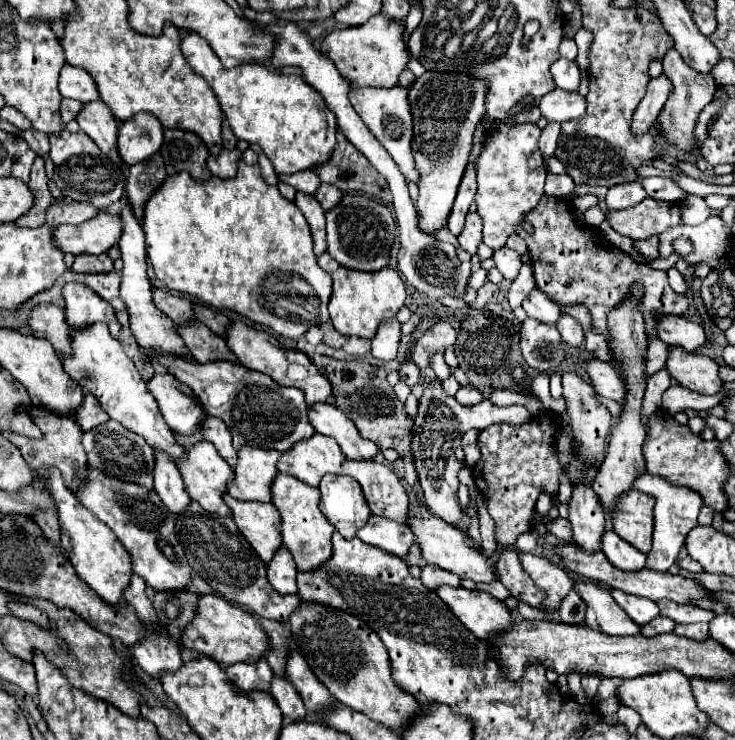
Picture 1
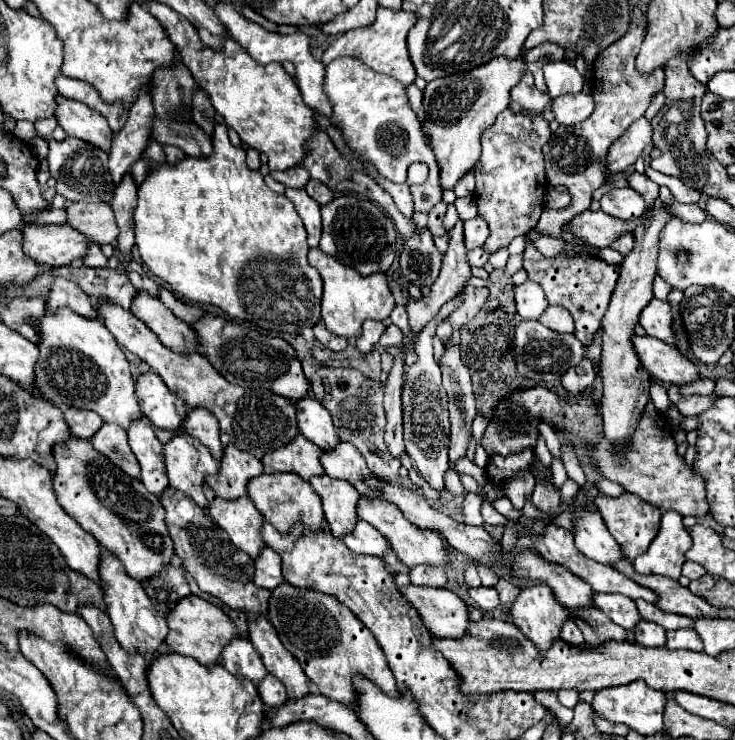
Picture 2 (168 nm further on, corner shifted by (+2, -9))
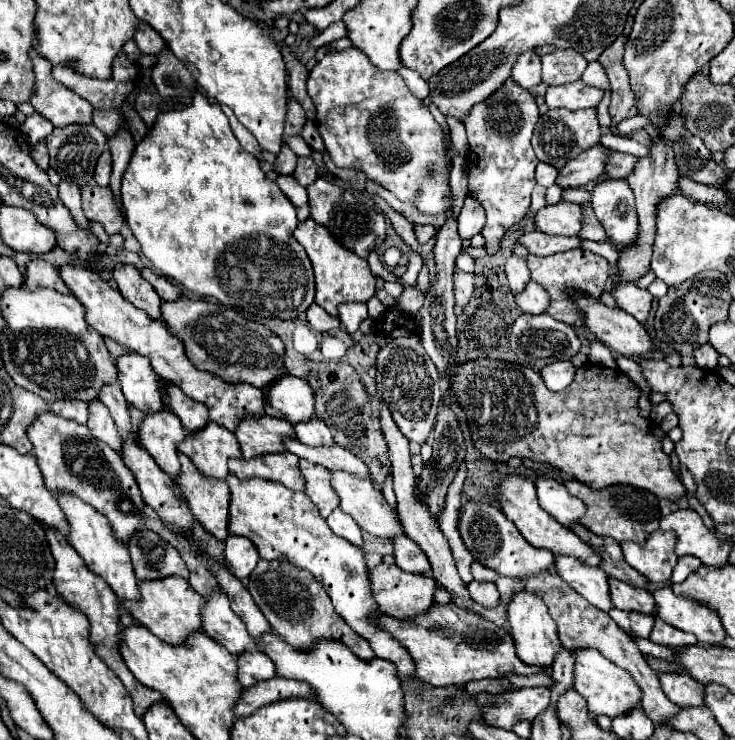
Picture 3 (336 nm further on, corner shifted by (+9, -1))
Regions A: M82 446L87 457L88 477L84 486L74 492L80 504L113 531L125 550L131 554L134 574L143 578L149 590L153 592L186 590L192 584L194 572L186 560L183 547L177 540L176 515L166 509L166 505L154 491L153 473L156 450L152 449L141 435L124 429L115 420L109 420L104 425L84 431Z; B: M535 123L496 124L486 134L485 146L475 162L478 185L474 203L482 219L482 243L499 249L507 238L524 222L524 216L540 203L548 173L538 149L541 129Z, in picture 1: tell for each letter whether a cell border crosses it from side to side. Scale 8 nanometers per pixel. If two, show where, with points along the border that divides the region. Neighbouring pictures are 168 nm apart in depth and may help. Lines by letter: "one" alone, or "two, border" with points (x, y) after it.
A: two, border (88, 466), (95, 467), (109, 476), (125, 482), (134, 482), (147, 490), (153, 491)
B: one

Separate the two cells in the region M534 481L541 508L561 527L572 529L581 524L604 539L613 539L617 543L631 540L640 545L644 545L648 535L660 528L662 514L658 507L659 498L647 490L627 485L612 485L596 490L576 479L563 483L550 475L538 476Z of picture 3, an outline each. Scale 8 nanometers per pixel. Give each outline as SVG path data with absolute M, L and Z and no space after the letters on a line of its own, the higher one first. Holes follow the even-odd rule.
M550 475L534 479L541 508L546 510L561 527L572 529L581 524L586 505L579 498L571 496L563 482Z
M576 479L564 482L564 486L571 496L579 498L586 505L581 525L604 539L613 539L617 543L631 540L644 545L648 535L658 530L662 514L658 507L659 498L647 490L627 485L612 485L603 490L596 490L590 486L577 482Z

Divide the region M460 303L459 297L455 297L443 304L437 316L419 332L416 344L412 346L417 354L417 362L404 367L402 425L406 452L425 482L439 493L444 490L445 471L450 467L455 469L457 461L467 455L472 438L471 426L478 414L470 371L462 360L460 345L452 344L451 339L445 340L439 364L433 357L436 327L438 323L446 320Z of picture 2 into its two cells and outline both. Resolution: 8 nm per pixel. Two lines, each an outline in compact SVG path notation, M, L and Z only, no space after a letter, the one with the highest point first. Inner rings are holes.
M459 297L452 298L443 304L433 320L429 321L419 332L416 344L412 347L417 354L417 362L405 366L402 388L402 425L406 452L412 458L413 465L431 488L441 492L444 490L445 471L450 468L448 448L450 421L448 412L448 396L442 386L442 373L433 357L433 340L438 323L446 320L459 307Z
M448 339L443 342L443 348L443 355L439 360L438 366L442 373L442 386L448 396L448 412L450 421L448 448L449 466L455 469L457 461L467 455L470 440L472 438L471 426L473 426L473 421L475 420L478 412L477 409L475 409L476 402L470 371L462 360L460 345L452 344L451 339Z

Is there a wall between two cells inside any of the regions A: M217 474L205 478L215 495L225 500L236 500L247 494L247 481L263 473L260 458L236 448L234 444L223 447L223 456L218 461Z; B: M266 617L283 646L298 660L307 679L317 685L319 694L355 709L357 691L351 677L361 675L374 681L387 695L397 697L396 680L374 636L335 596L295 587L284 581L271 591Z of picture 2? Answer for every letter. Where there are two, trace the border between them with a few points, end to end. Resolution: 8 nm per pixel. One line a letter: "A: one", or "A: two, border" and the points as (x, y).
A: one
B: one

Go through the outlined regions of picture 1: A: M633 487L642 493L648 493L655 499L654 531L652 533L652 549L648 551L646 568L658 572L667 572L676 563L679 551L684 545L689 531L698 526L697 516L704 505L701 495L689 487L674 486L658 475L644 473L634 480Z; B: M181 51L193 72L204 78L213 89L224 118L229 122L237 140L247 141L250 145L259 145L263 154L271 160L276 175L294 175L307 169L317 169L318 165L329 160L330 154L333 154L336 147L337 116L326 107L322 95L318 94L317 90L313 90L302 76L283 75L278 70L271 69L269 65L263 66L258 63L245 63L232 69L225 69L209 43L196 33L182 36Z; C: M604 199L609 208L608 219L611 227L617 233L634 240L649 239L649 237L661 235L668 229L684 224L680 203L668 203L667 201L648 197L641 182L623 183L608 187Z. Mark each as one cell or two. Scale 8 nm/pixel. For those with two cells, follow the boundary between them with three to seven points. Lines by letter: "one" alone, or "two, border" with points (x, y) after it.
A: one
B: one
C: two, border (647, 197), (634, 206), (609, 212)

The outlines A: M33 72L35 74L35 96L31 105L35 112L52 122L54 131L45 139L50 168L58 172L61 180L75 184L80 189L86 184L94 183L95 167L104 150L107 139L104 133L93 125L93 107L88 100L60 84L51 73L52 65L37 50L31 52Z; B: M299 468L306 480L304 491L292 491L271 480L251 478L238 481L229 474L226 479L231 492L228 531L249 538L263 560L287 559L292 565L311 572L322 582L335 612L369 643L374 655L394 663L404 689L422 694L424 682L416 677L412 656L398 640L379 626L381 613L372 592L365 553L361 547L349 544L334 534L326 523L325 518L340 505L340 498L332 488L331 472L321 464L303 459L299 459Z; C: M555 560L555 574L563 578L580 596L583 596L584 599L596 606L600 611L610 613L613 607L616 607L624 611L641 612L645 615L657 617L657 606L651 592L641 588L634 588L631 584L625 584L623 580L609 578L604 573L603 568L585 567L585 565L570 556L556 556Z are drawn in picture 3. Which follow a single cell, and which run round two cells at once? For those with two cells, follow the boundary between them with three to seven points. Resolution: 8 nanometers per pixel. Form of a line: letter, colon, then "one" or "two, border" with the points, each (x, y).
A: two, border (92, 124), (73, 123), (55, 127)
B: two, border (304, 491), (314, 505), (324, 518)
C: two, border (609, 578), (608, 590), (613, 606)

